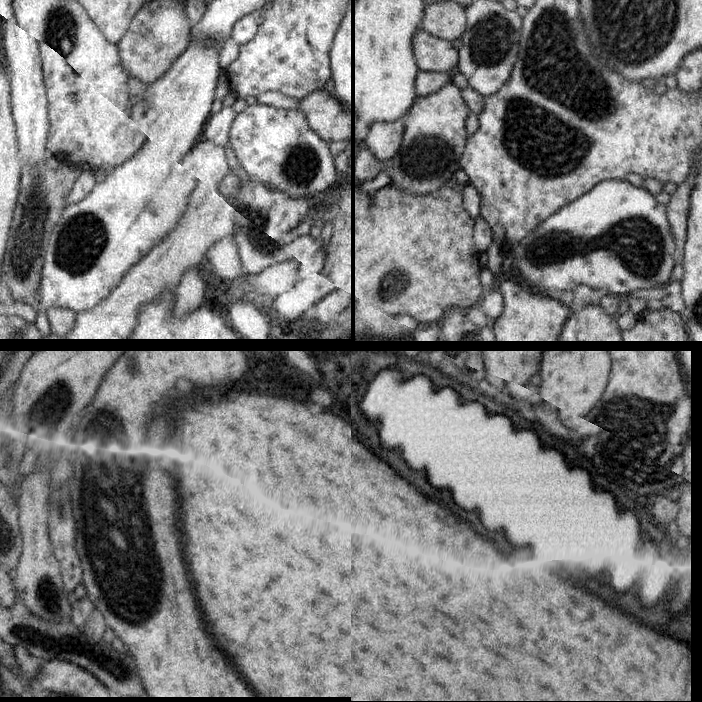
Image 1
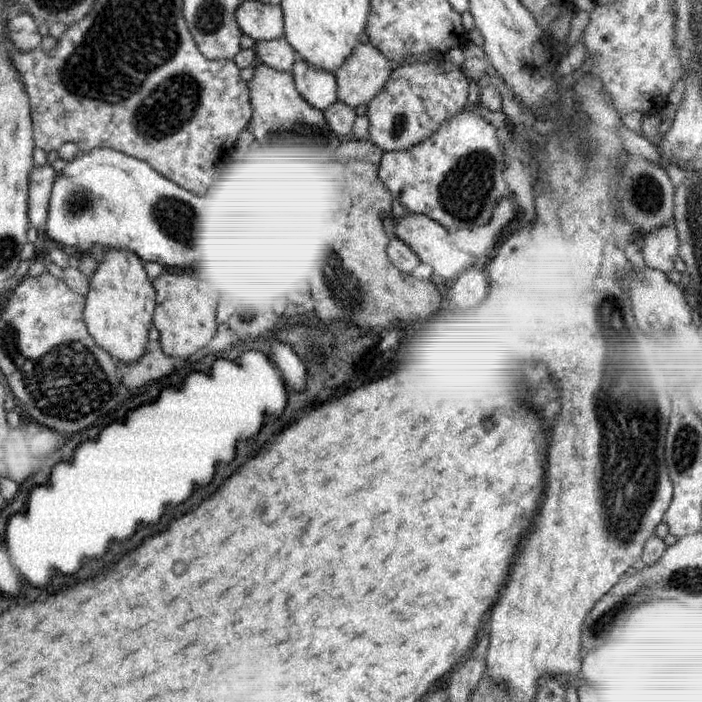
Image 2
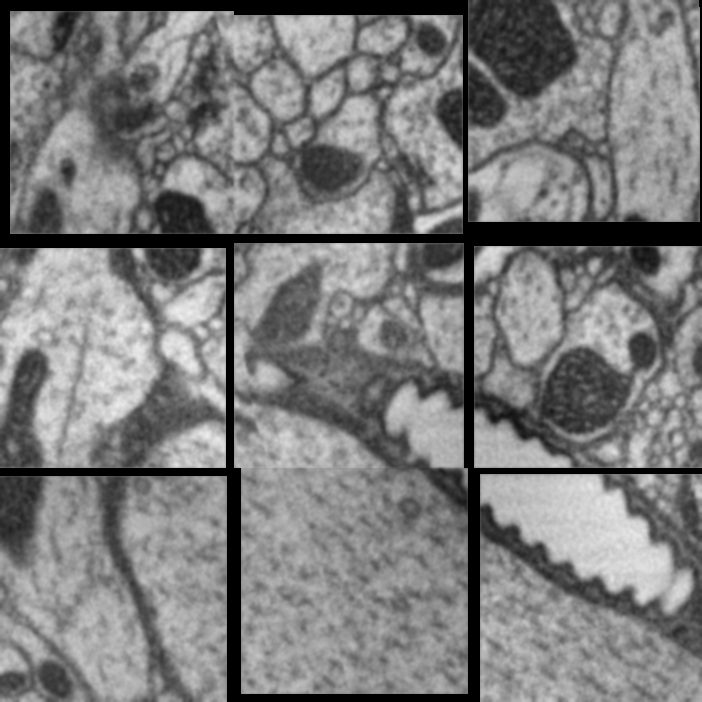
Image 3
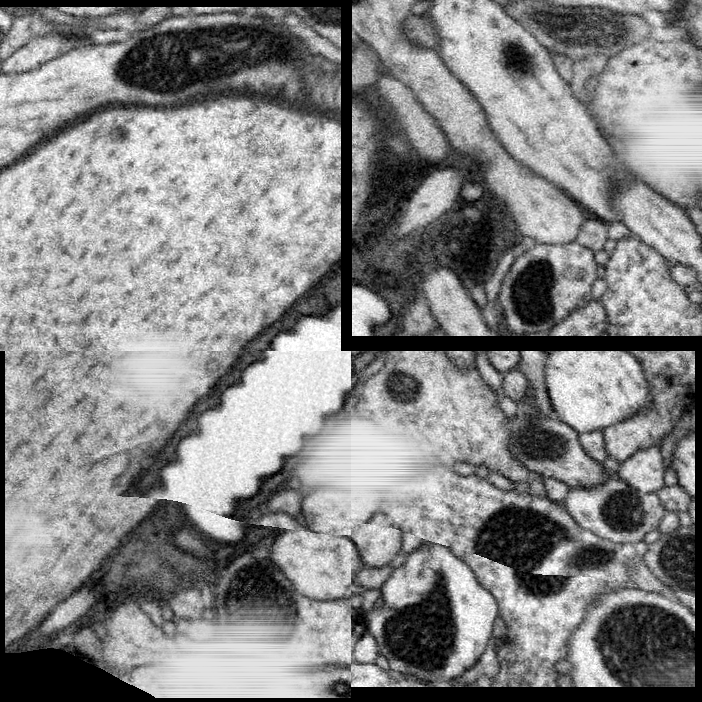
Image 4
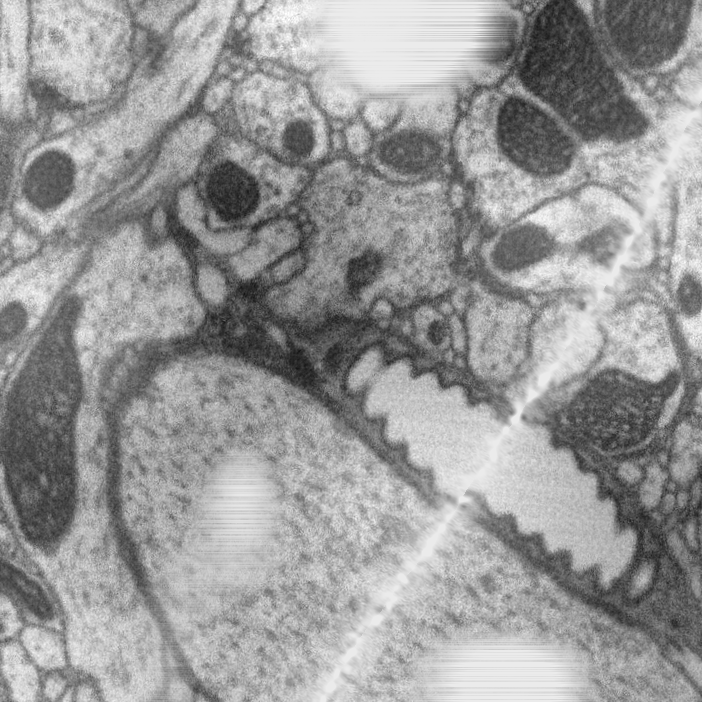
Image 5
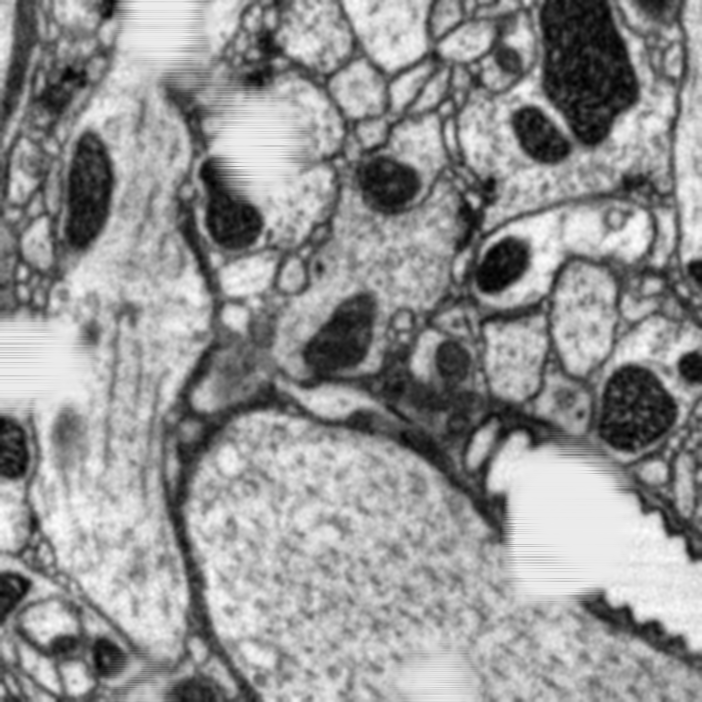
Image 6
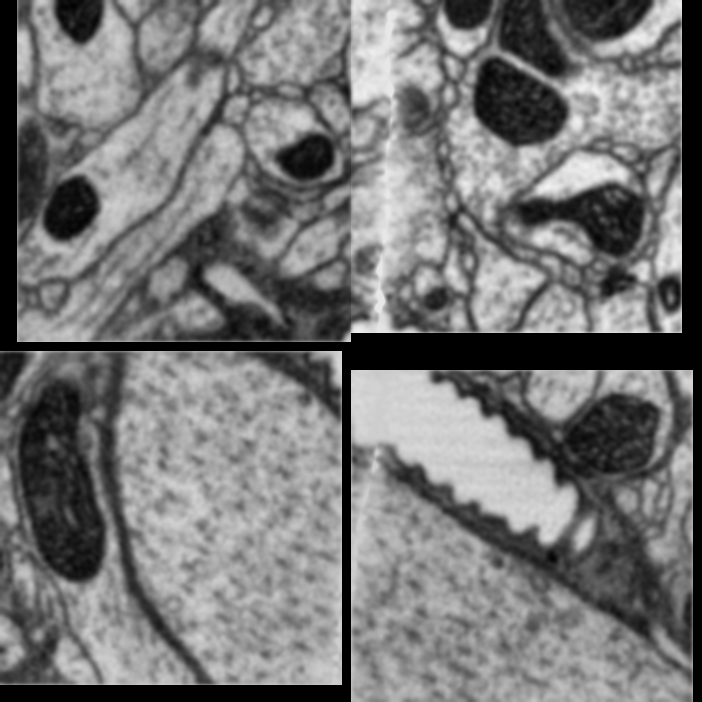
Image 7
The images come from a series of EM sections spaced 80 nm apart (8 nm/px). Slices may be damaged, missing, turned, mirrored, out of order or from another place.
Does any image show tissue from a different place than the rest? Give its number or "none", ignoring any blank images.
none

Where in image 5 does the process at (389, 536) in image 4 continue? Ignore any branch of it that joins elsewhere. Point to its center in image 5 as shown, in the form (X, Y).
(498, 326)

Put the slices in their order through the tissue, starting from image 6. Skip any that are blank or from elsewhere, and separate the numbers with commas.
6, 3, 2, 5, 1, 7, 4

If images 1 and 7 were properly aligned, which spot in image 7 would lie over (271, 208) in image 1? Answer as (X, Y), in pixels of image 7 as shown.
(283, 195)

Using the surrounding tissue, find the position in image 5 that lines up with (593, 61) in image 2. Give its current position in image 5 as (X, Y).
(114, 53)

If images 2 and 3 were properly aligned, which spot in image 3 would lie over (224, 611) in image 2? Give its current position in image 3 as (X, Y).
(427, 606)

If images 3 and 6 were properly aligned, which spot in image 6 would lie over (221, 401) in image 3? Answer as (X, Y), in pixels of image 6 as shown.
(277, 371)

